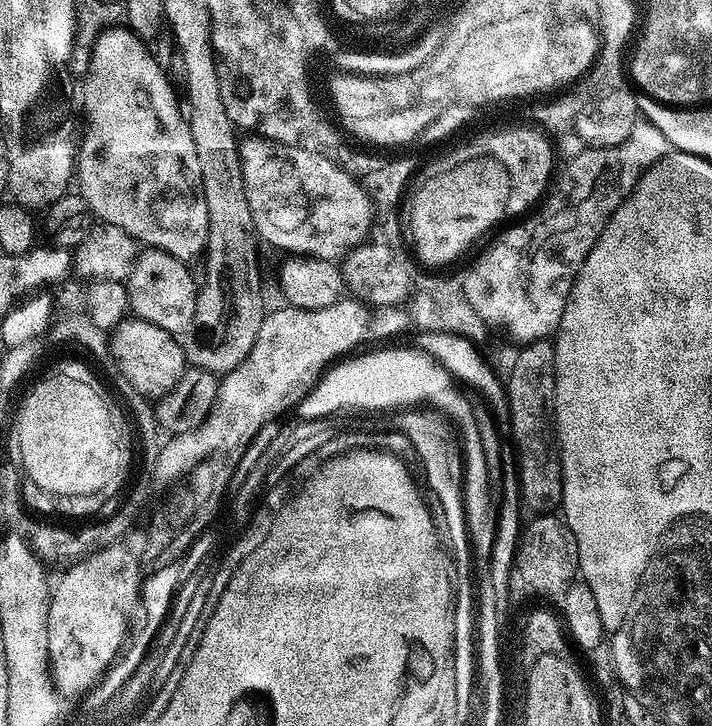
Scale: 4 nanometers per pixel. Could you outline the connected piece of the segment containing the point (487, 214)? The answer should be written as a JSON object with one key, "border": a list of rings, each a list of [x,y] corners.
{"border":[[[478,157],[477,160],[463,162],[447,172],[437,171],[420,190],[412,192],[412,212],[407,213],[414,256],[421,265],[432,270],[440,270],[443,264],[456,260],[483,232],[488,232],[500,219],[505,219],[510,198],[510,174],[506,174],[506,166],[492,157]]]}

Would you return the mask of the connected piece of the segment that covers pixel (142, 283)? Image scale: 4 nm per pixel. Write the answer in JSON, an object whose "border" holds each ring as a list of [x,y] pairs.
{"border":[[[157,248],[141,251],[132,261],[126,287],[131,315],[173,334],[187,333],[194,318],[198,286],[192,277],[193,269],[185,261],[174,258]]]}

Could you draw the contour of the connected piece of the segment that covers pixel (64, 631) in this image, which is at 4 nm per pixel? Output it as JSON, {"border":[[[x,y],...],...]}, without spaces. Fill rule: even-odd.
{"border":[[[118,546],[104,548],[100,552],[93,552],[91,556],[85,556],[84,559],[72,565],[71,568],[61,575],[64,577],[61,578],[60,585],[57,588],[55,585],[54,591],[51,593],[48,602],[48,661],[56,667],[56,684],[60,685],[63,689],[62,693],[67,698],[74,698],[74,696],[77,696],[77,698],[83,697],[85,693],[95,688],[125,647],[126,640],[124,642],[124,635],[128,632],[128,611],[141,599],[142,573],[140,574],[140,568],[142,569],[142,564],[137,557],[136,561],[130,553],[119,548]]]}

